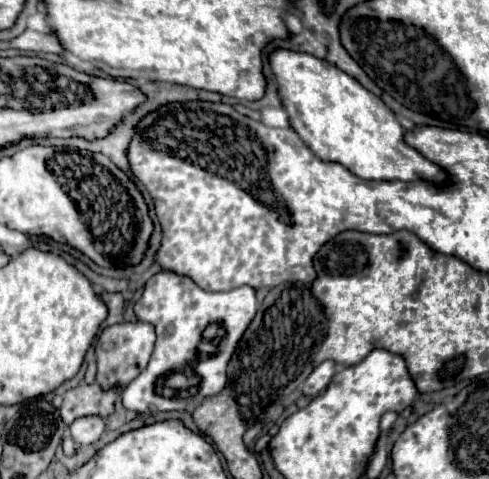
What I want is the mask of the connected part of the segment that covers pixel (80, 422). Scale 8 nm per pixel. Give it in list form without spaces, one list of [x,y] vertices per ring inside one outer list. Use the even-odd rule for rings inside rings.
[[[82,416],[70,424],[70,432],[76,444],[96,444],[104,428],[106,426],[100,416]]]

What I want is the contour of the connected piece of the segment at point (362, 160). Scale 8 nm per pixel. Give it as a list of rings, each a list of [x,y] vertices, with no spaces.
[[[276,48],[270,54],[270,68],[274,72],[280,100],[284,110],[290,116],[290,126],[302,138],[302,142],[324,162],[338,162],[348,168],[352,174],[364,180],[430,180],[436,184],[444,184],[446,174],[436,164],[428,162],[422,154],[412,150],[404,140],[404,128],[394,118],[394,112],[372,92],[368,92],[358,80],[338,70],[334,64],[320,60],[306,52],[292,52],[284,48]]]

